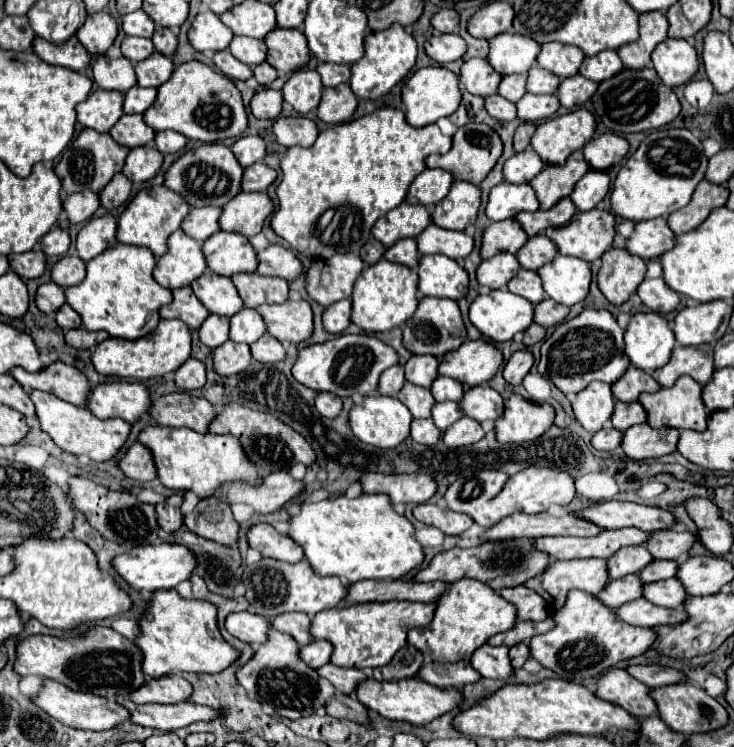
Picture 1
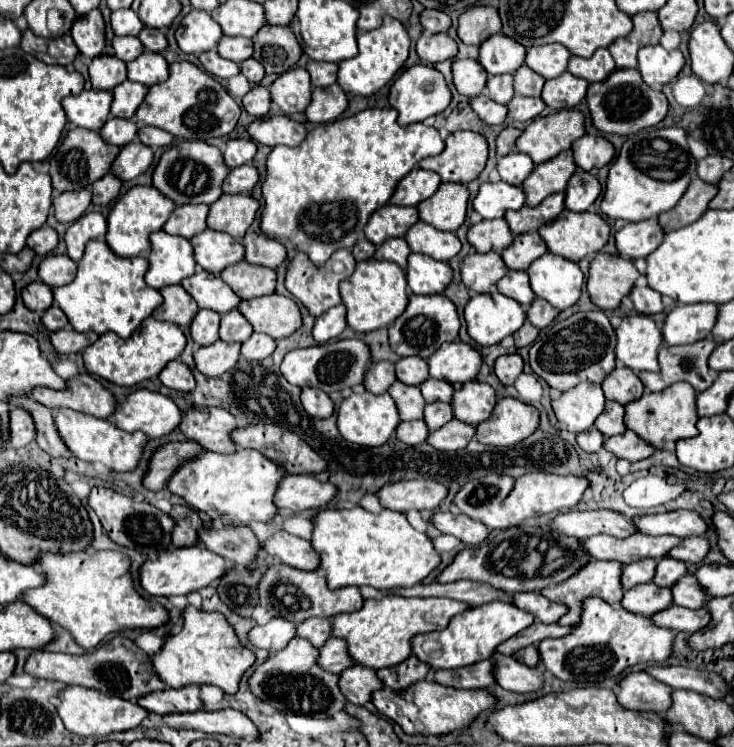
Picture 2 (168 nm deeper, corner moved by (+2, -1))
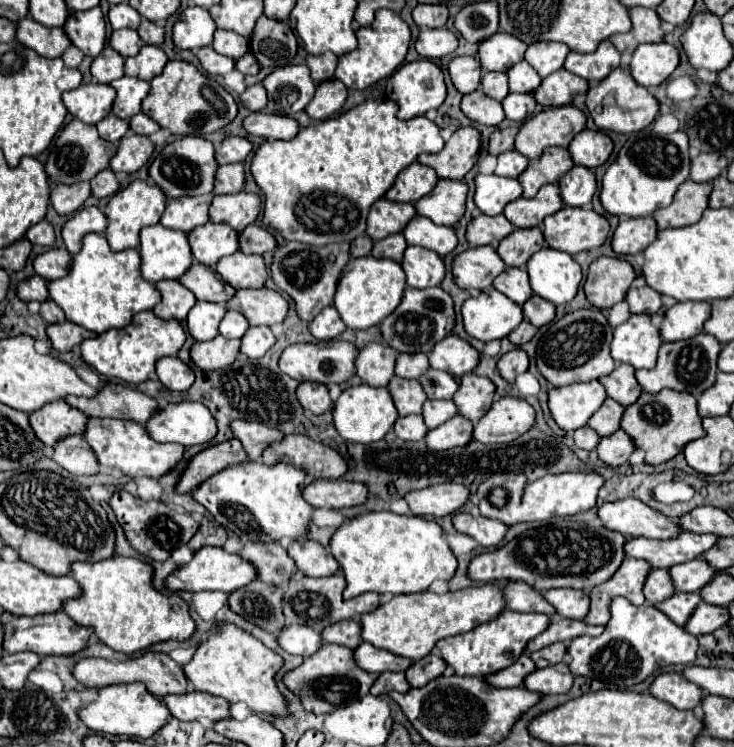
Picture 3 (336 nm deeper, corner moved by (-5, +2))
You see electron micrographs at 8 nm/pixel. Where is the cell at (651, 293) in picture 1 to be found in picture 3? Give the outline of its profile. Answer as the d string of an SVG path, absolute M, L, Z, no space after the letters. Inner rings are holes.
M648 286L630 288L626 294L626 302L630 306L630 314L654 314L662 306L660 294Z

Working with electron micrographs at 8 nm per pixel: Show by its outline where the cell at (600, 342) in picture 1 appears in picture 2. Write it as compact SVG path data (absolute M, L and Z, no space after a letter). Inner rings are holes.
M603 311L575 313L553 327L545 327L539 339L531 345L529 365L551 389L561 393L577 387L583 381L603 383L603 379L615 369L615 329Z

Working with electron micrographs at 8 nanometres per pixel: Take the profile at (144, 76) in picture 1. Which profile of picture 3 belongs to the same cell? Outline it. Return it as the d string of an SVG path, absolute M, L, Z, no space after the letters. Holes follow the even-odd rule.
M142 46L136 56L126 58L124 74L150 82L154 76L158 76L162 72L166 62L168 62L168 58L160 46Z

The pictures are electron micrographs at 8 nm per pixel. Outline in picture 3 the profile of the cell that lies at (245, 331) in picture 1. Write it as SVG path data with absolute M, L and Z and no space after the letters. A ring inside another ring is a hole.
M228 310L224 314L224 318L222 318L222 322L220 322L220 330L218 332L222 336L226 336L226 338L242 338L248 326L250 324L248 324L248 320L242 314L238 314L234 310Z

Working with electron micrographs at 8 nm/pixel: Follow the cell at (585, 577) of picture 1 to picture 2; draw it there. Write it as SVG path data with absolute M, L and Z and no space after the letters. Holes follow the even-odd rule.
M591 559L591 563L583 565L573 577L565 579L563 583L557 583L557 585L551 585L551 587L545 587L541 593L555 601L555 603L563 603L567 605L567 613L557 621L559 625L575 625L577 619L579 619L579 603L583 597L601 597L603 601L607 601L609 605L617 605L621 601L621 583L619 583L619 573L621 573L621 563L615 563L615 561L597 561L597 559Z

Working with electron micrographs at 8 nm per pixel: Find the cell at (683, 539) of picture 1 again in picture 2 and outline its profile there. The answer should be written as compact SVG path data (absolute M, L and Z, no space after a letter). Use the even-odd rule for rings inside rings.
M685 537L667 555L685 563L701 563L709 551L709 541L705 537Z

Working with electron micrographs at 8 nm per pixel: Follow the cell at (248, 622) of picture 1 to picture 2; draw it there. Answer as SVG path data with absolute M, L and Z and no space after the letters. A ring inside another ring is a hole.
M271 619L267 625L255 625L247 639L259 647L259 649L267 649L267 651L279 651L283 649L291 639L295 637L295 625L289 623L287 619Z

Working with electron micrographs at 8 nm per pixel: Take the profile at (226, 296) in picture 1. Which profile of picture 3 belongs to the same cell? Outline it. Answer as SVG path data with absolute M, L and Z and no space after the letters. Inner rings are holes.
M194 262L180 278L178 278L198 300L220 302L226 304L234 296L234 288L226 284L216 270L206 268L204 264Z

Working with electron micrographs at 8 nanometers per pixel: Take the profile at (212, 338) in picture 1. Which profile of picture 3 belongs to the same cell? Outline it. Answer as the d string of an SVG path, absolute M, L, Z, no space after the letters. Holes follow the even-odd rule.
M196 302L188 314L188 332L194 340L212 340L226 310L220 304Z

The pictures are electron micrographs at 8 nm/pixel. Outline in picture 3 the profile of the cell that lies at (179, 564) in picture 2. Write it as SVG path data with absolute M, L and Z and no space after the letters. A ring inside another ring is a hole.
M200 548L192 562L180 566L172 576L168 576L166 586L170 590L190 590L190 592L200 592L200 590L220 590L220 592L234 592L250 584L252 580L258 578L256 568L244 560L238 554L228 554L224 548Z

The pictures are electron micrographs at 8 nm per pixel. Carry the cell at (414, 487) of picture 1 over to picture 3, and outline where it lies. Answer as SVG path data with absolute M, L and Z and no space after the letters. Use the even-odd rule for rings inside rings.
M448 482L418 492L410 492L410 496L406 496L406 502L410 504L412 514L440 518L460 510L468 502L468 496L470 496L468 486Z

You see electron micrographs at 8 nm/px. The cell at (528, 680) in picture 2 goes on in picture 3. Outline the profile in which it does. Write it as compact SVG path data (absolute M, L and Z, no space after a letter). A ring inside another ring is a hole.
M560 662L548 668L540 668L538 672L532 672L526 676L524 686L528 690L540 692L540 694L566 694L574 684L574 676L568 668L568 664Z

